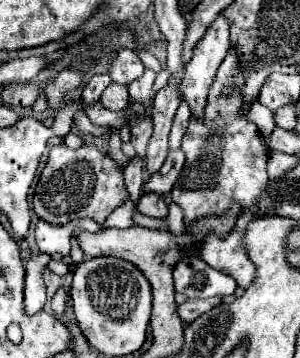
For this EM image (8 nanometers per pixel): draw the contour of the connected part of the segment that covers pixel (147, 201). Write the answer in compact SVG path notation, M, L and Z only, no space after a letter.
M143 193L137 201L137 211L141 215L149 215L149 217L157 217L157 219L165 219L169 213L169 209L159 193Z

